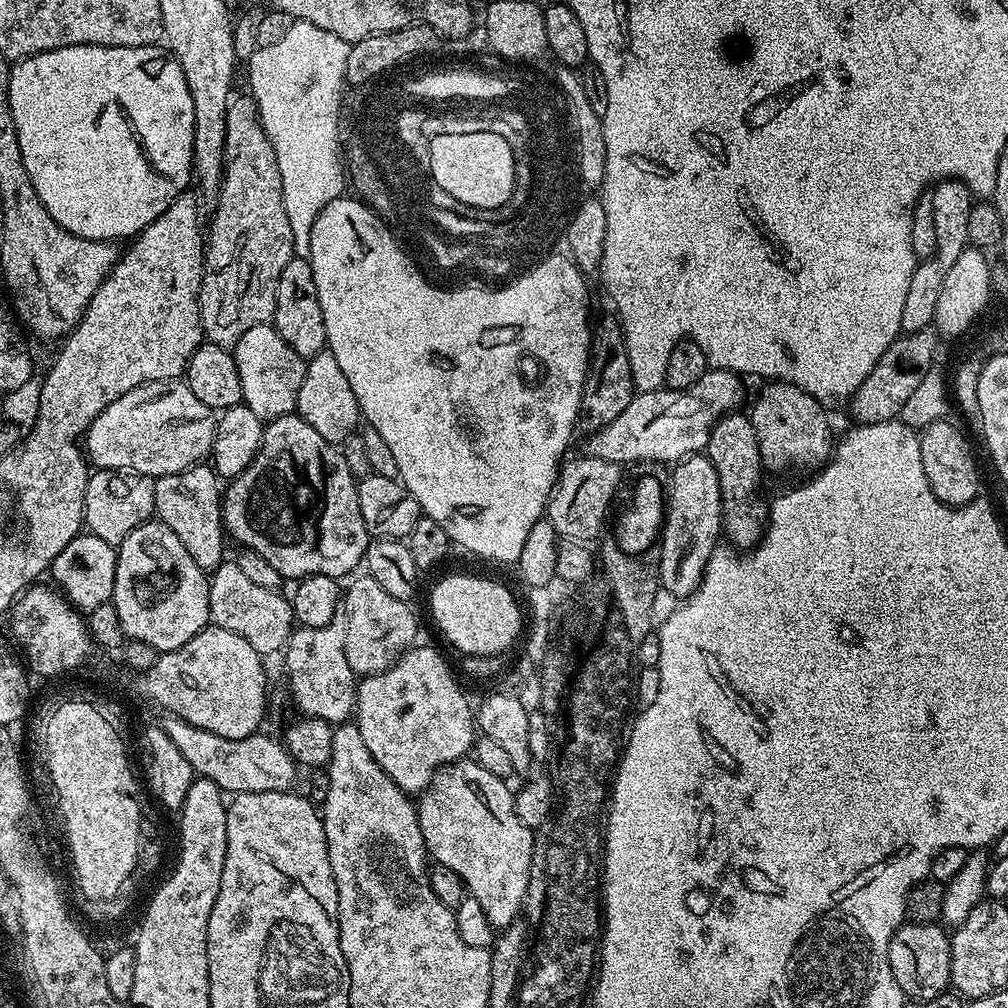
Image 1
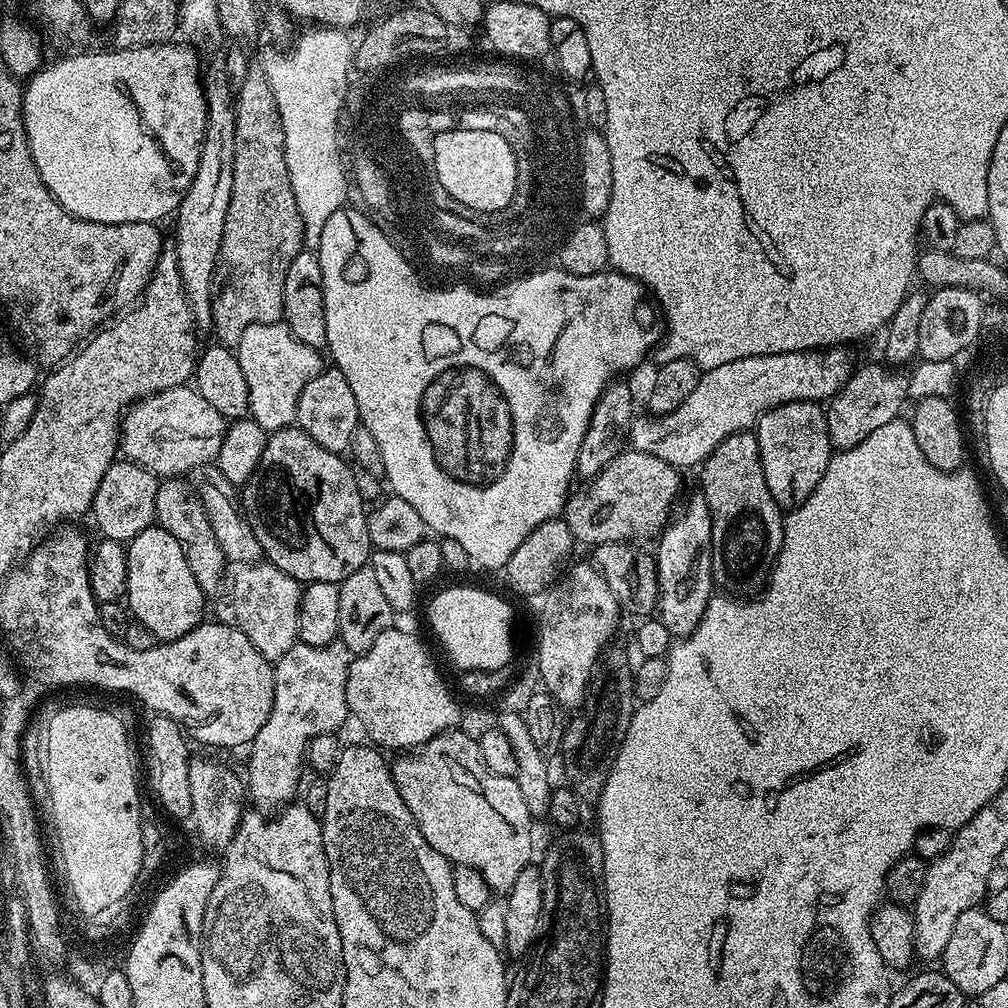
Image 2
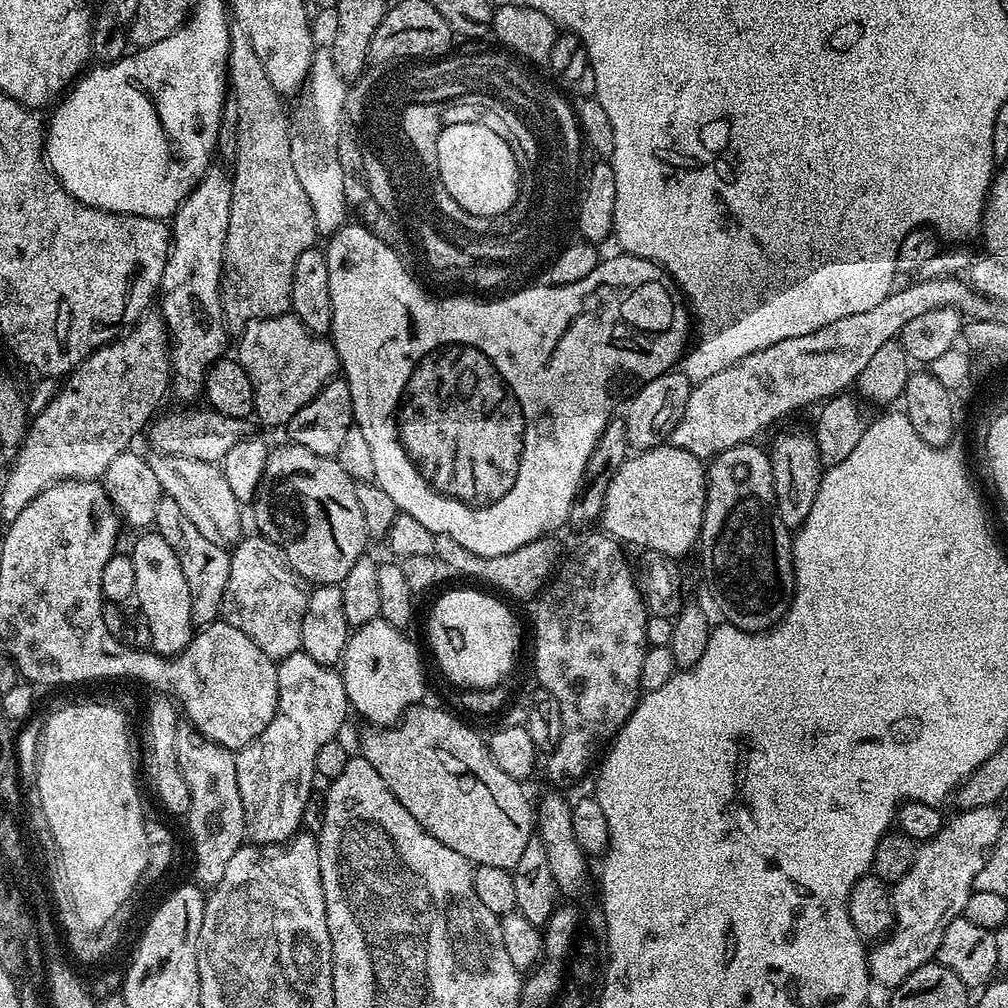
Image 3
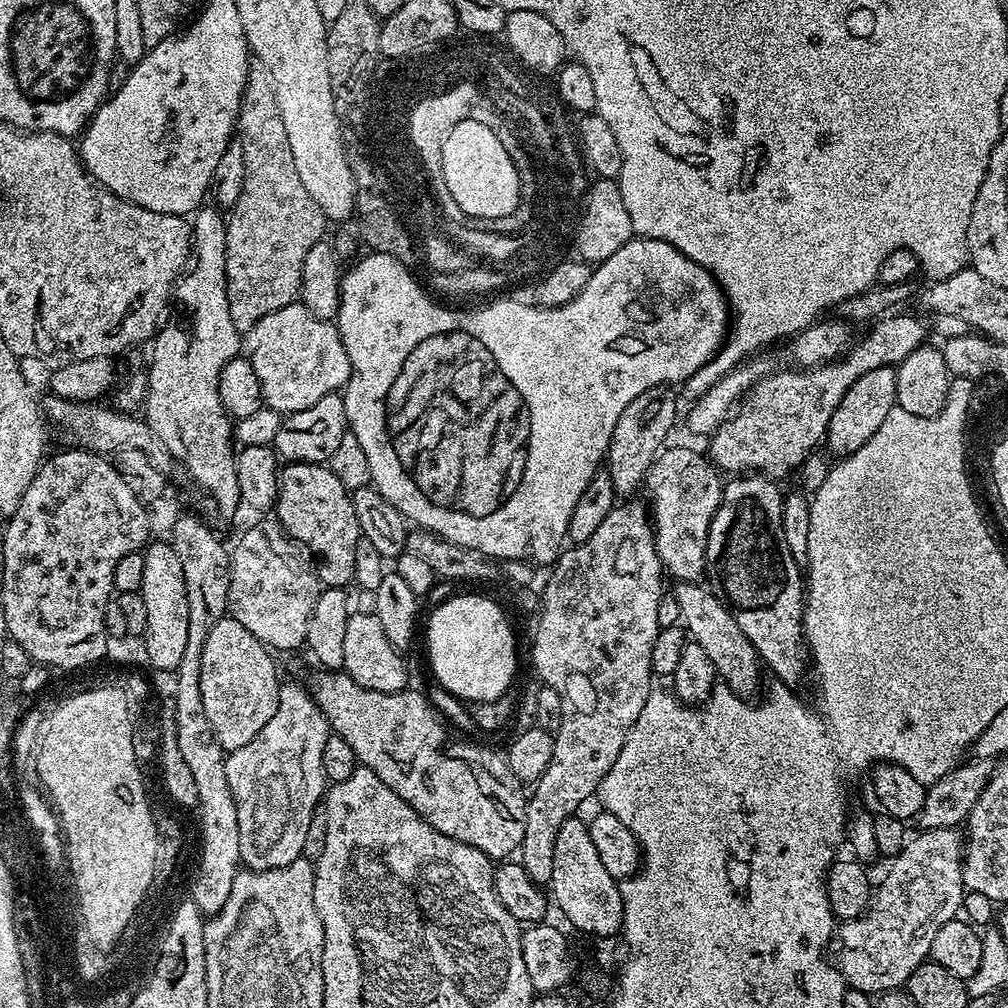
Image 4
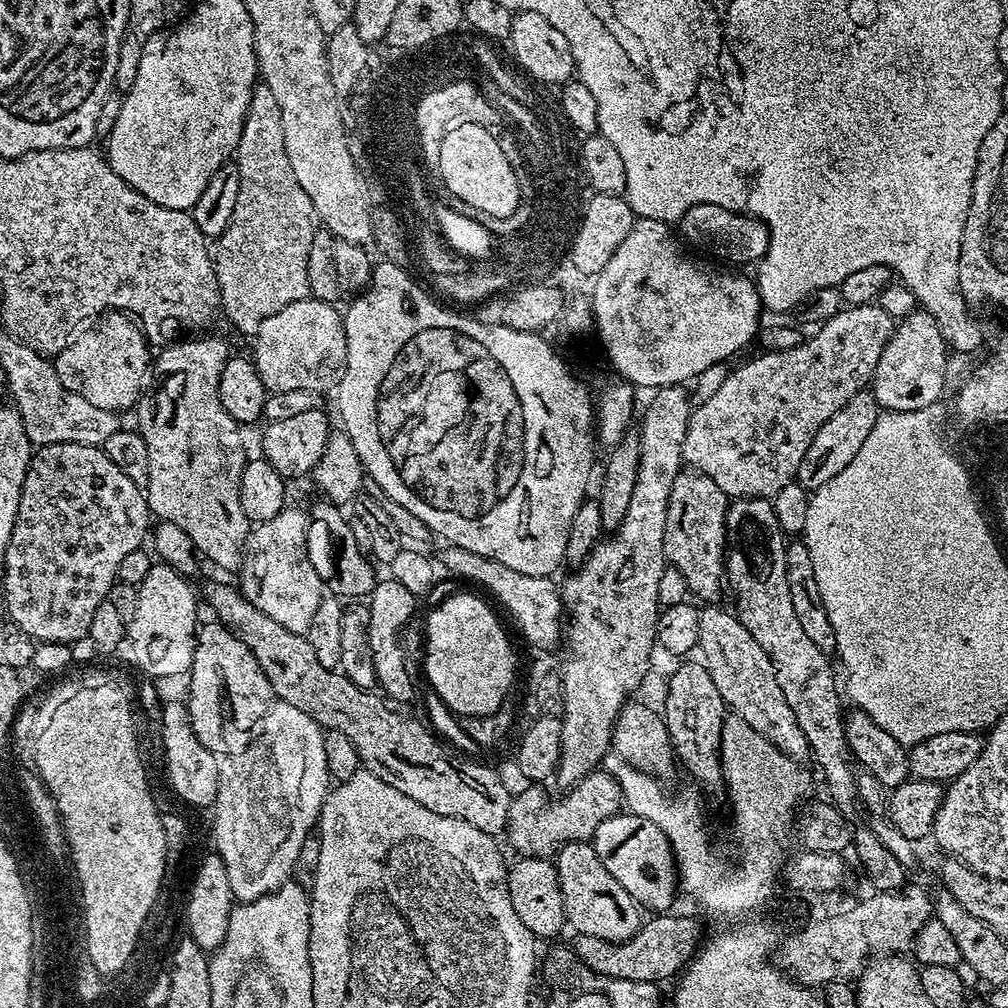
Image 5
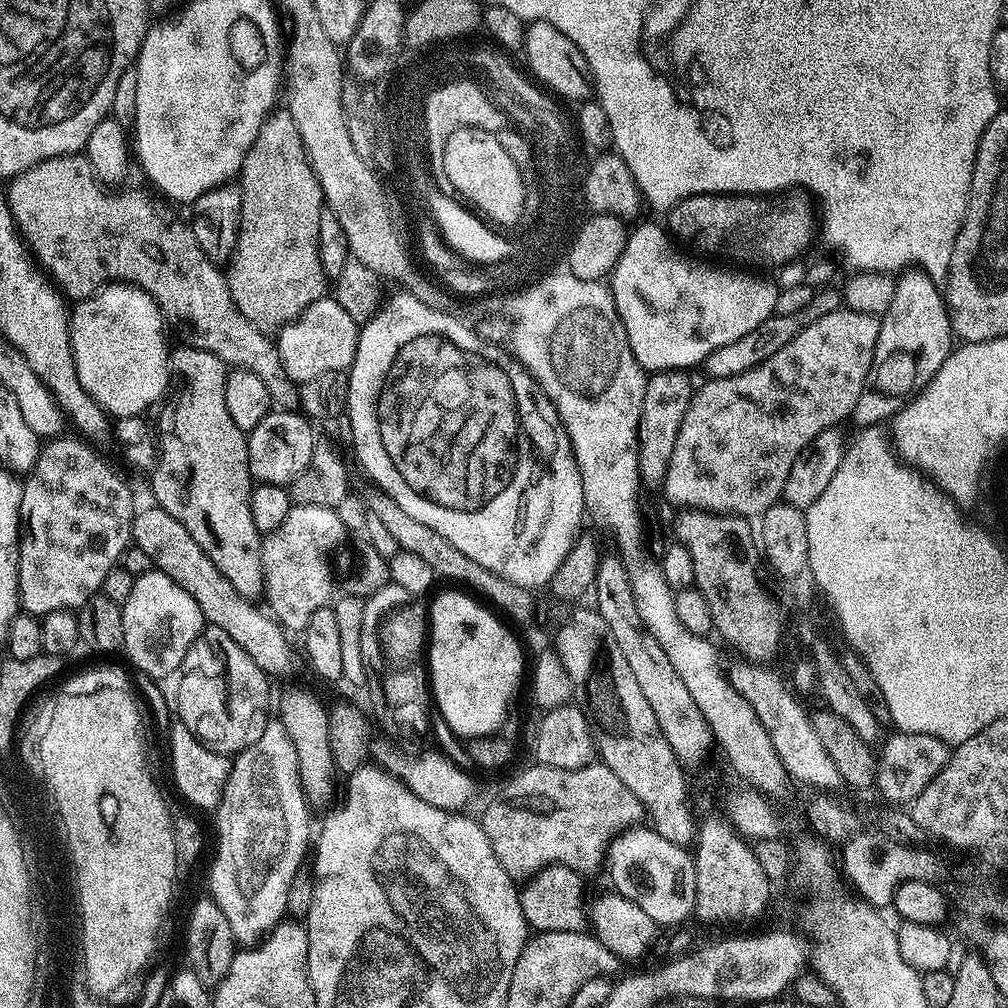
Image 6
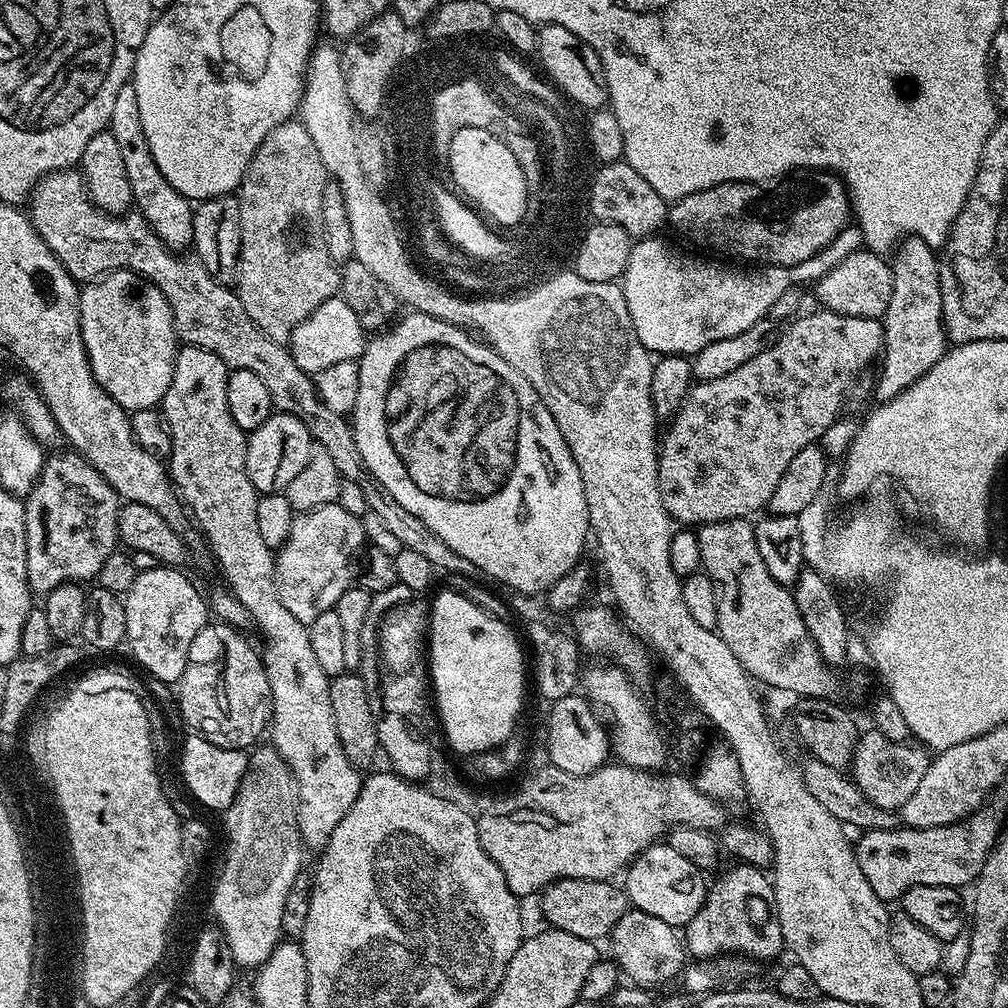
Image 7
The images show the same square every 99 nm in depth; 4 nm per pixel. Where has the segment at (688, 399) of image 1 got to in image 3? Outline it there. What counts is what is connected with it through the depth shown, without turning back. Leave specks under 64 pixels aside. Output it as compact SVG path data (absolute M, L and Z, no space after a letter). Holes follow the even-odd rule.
M934 278L933 280L917 279L916 284L908 284L905 288L889 291L878 306L870 310L859 309L854 314L837 315L837 320L829 319L815 327L812 334L802 334L802 338L786 338L783 342L774 342L774 346L766 346L766 350L754 350L754 354L746 354L746 358L738 358L734 366L726 366L719 374L706 378L695 385L690 394L690 402L686 402L686 414L674 426L670 442L682 450L690 450L690 454L701 458L711 458L720 452L730 450L739 444L746 444L757 439L759 432L764 432L775 420L804 408L807 404L819 405L840 393L847 393L855 385L858 374L866 370L870 357L878 349L903 333L906 322L914 318L922 318L935 308L958 308L965 317L978 320L993 319L994 304L987 297L980 295L963 279Z

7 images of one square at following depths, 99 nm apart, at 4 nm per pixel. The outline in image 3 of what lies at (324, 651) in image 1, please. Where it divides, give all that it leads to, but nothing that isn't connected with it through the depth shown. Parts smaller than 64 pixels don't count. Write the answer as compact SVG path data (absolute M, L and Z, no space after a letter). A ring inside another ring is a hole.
M299 651L276 664L276 677L278 706L270 726L236 752L246 836L257 846L285 843L301 831L312 780L317 779L318 746L337 739L344 719L350 716L344 677L335 667L322 666Z

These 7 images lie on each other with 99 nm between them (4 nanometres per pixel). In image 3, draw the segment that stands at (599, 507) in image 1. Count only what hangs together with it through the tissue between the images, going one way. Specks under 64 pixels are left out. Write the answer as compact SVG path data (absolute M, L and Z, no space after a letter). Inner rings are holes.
M671 442L651 448L649 452L636 452L622 462L617 472L612 473L610 486L606 490L606 502L602 506L599 527L607 535L615 536L625 545L637 544L637 549L657 552L663 556L681 558L695 549L700 542L702 518L706 506L708 474L703 459L690 450L682 450Z

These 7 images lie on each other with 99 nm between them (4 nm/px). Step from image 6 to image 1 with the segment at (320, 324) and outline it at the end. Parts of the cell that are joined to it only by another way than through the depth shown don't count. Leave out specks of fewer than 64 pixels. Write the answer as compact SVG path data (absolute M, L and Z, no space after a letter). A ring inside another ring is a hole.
M272 324L246 330L231 353L238 366L238 378L242 378L242 403L247 408L265 422L295 413L306 360L277 334Z

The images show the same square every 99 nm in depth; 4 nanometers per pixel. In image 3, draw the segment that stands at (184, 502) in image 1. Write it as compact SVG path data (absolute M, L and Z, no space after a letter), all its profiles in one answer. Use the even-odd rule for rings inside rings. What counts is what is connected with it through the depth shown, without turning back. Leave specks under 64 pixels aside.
M161 495L154 528L162 538L166 538L166 542L170 542L174 554L178 554L178 562L182 562L182 574L186 578L186 586L190 586L190 614L193 625L217 623L222 610L222 594L226 594L226 582L230 582L229 549L214 546L214 542L208 541L190 523L190 518L186 518L186 514L172 496Z

